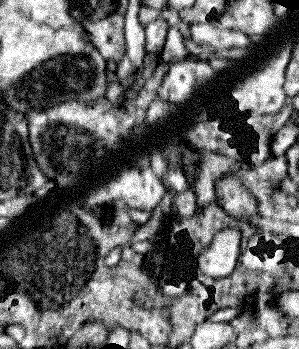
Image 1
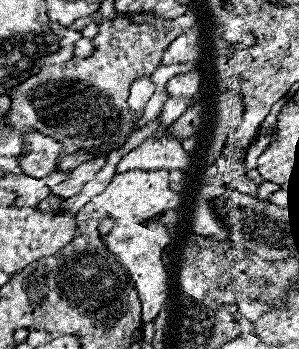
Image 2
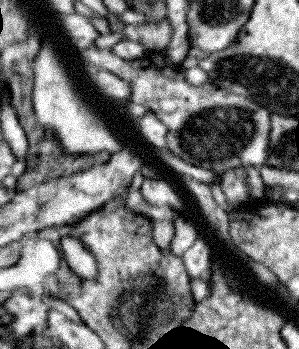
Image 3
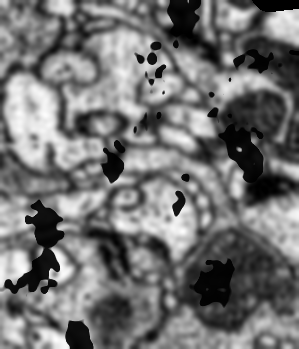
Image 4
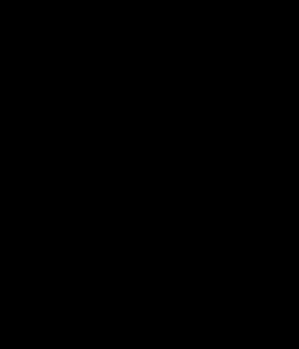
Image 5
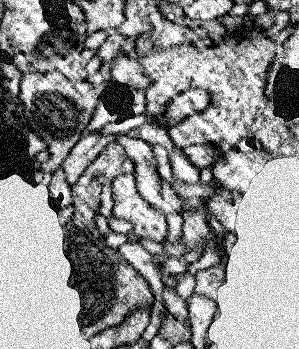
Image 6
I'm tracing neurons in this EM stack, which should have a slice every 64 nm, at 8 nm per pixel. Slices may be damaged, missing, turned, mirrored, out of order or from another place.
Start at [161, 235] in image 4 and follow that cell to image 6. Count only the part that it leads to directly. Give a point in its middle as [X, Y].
[128, 203]

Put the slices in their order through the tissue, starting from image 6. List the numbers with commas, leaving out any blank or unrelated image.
6, 1, 4, 3, 2

